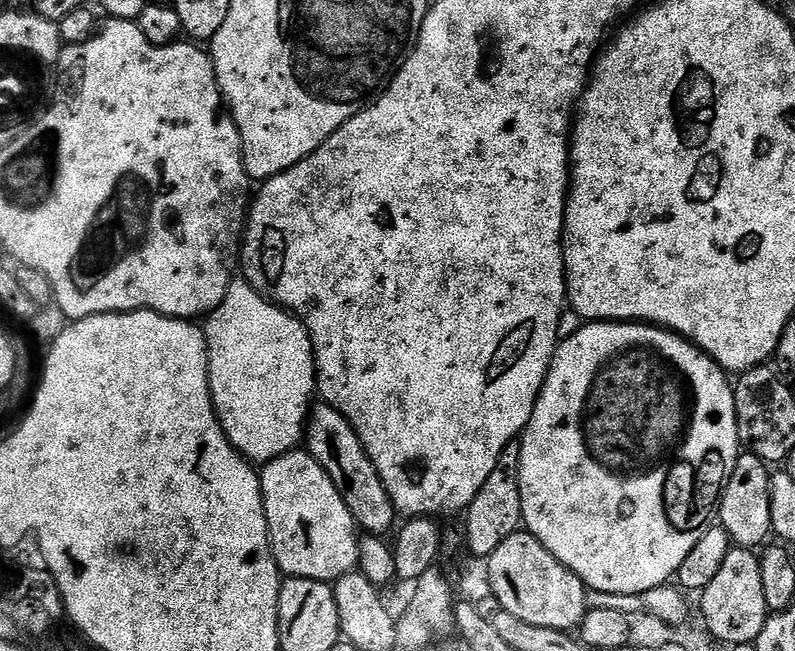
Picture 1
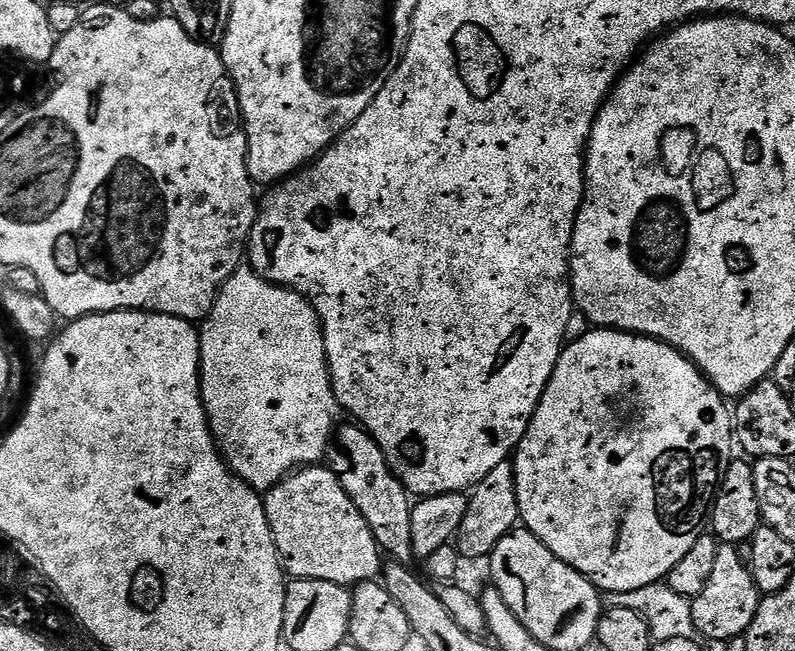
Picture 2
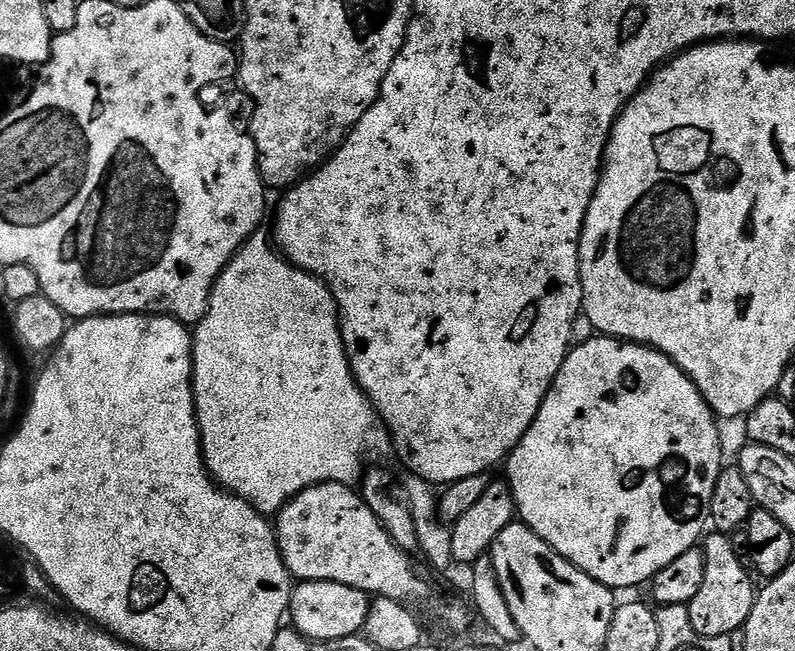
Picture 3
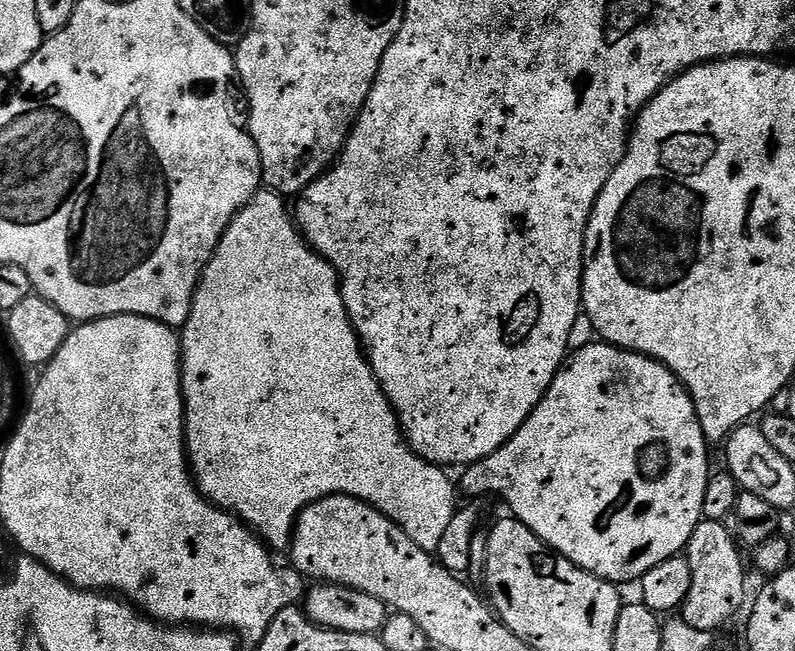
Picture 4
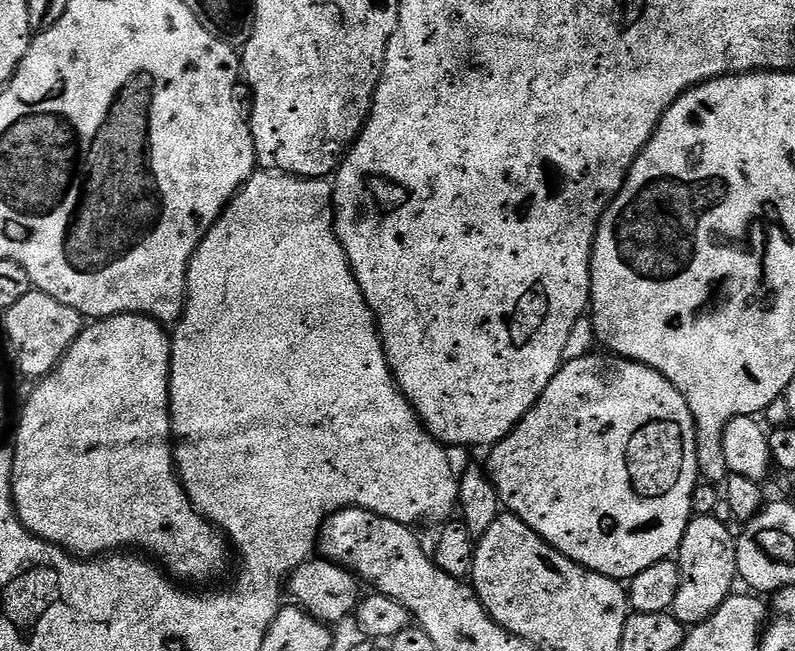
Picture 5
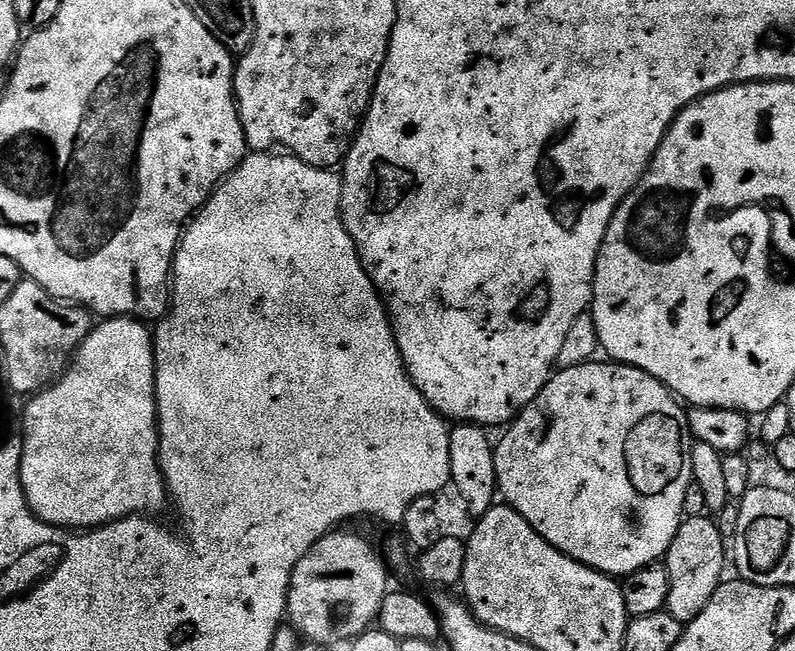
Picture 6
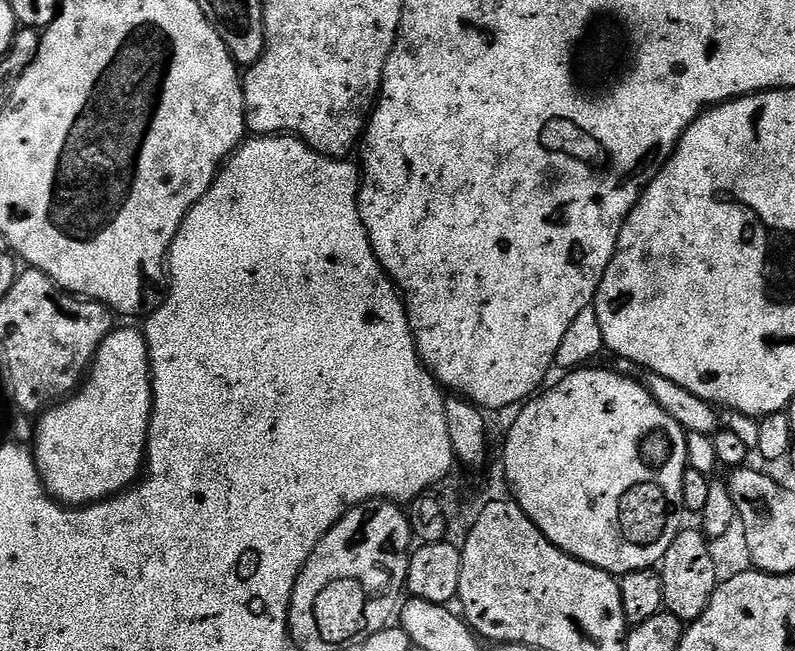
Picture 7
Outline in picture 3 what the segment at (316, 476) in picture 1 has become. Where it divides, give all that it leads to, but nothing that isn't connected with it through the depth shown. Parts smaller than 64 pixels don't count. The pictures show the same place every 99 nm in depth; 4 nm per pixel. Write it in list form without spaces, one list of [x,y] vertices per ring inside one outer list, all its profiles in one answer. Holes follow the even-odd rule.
[[[315,484],[302,490],[281,512],[276,513],[274,531],[276,545],[280,547],[288,572],[297,581],[338,582],[342,586],[367,592],[372,598],[385,596],[401,602],[424,600],[432,592],[431,586],[416,573],[412,565],[413,557],[403,552],[390,538],[390,534],[386,534],[370,506],[366,506],[363,495],[355,487],[347,484]]]

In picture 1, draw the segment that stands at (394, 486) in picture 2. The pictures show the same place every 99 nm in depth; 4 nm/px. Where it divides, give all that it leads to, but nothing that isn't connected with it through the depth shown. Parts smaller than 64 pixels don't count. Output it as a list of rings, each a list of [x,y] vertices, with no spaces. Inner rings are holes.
[[[316,402],[308,409],[308,422],[304,430],[303,443],[306,450],[330,474],[330,482],[338,486],[338,494],[342,494],[342,502],[350,510],[357,525],[365,533],[381,538],[387,537],[388,531],[395,529],[398,524],[398,513],[378,470],[374,470],[374,462],[366,454],[358,434],[350,426],[338,410],[334,410],[326,403]]]

